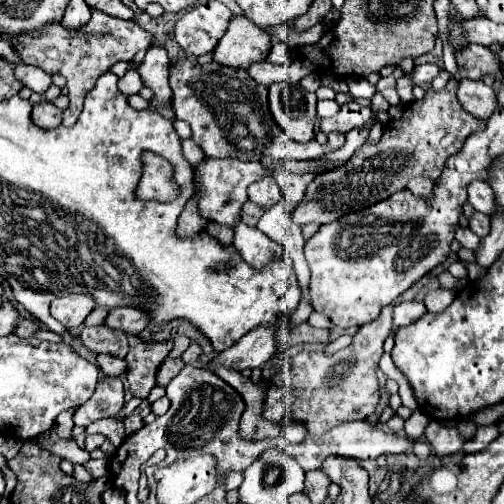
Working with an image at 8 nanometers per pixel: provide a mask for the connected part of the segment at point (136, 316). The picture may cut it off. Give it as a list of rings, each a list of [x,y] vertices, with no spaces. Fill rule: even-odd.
[[[116,308],[116,310],[108,310],[104,324],[114,330],[122,330],[126,334],[138,334],[148,324],[148,318],[144,318],[144,314],[140,314],[140,310]]]

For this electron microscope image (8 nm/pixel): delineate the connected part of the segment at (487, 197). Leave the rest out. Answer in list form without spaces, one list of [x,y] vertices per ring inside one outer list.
[[[472,182],[472,186],[468,186],[468,202],[472,204],[474,210],[480,210],[480,214],[486,216],[494,214],[496,198],[494,190],[486,182]]]

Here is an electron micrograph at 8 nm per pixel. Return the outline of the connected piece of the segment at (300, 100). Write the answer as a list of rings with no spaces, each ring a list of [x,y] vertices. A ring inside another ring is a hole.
[[[272,84],[268,88],[268,104],[272,118],[278,126],[288,134],[294,142],[310,142],[314,138],[314,122],[316,122],[316,94],[304,90],[300,84]]]

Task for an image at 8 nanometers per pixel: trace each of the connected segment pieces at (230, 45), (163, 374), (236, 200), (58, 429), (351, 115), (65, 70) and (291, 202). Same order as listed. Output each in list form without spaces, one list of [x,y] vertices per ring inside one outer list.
[[[232,16],[228,32],[214,48],[212,60],[230,68],[250,68],[254,62],[264,62],[272,48],[272,38],[248,22],[244,16]]]
[[[168,356],[168,358],[162,362],[160,370],[158,370],[158,376],[156,376],[158,386],[166,386],[182,368],[184,368],[182,358],[170,358],[170,356]]]
[[[208,158],[204,164],[194,166],[194,186],[202,190],[198,206],[200,214],[212,222],[226,224],[232,228],[234,222],[240,220],[242,204],[248,200],[246,188],[252,182],[258,182],[266,176],[272,176],[272,166],[264,166],[262,162],[242,162],[236,158],[222,158],[222,160]]]
[[[72,410],[68,412],[62,412],[56,420],[56,426],[54,426],[54,432],[60,436],[60,438],[72,438],[72,428],[74,428],[74,422],[72,422]]]
[[[350,100],[346,104],[340,106],[340,112],[332,118],[322,118],[320,120],[320,128],[322,132],[330,134],[330,132],[350,132],[352,128],[360,128],[368,122],[368,118],[372,116],[372,110],[368,106],[358,104],[356,100]]]
[[[92,10],[92,18],[80,30],[66,30],[62,24],[50,24],[34,32],[22,34],[18,40],[30,40],[30,46],[50,46],[50,74],[62,74],[67,80],[69,106],[64,111],[64,126],[74,126],[80,112],[82,100],[88,90],[94,88],[96,80],[120,60],[130,62],[138,50],[152,46],[152,34],[140,28],[136,22],[122,22],[100,10]]]
[[[278,170],[274,174],[278,186],[280,186],[280,192],[282,192],[282,198],[286,198],[288,206],[286,206],[286,212],[288,216],[294,214],[294,210],[298,208],[298,204],[302,202],[304,198],[304,192],[306,192],[306,186],[310,182],[308,176],[296,176],[296,174],[288,174],[288,170]]]

